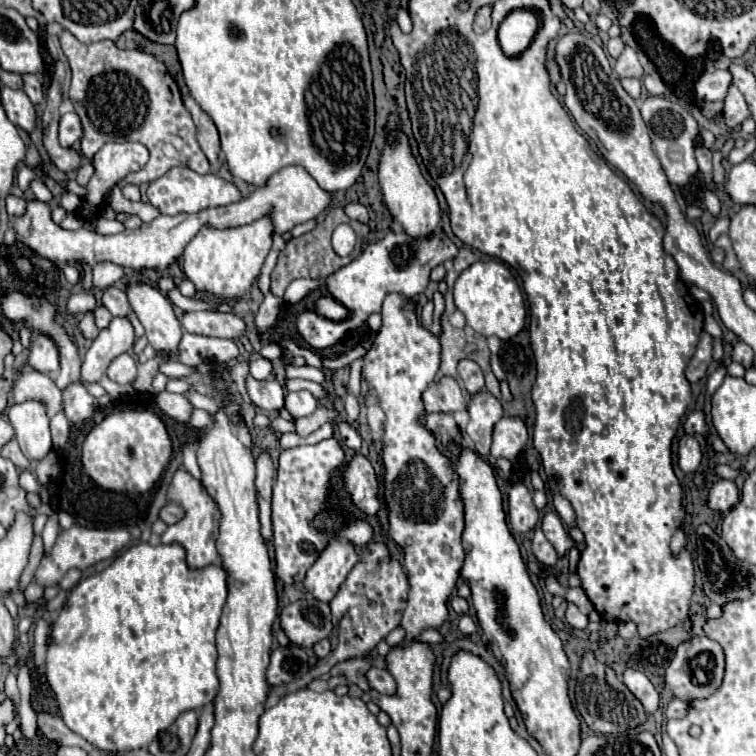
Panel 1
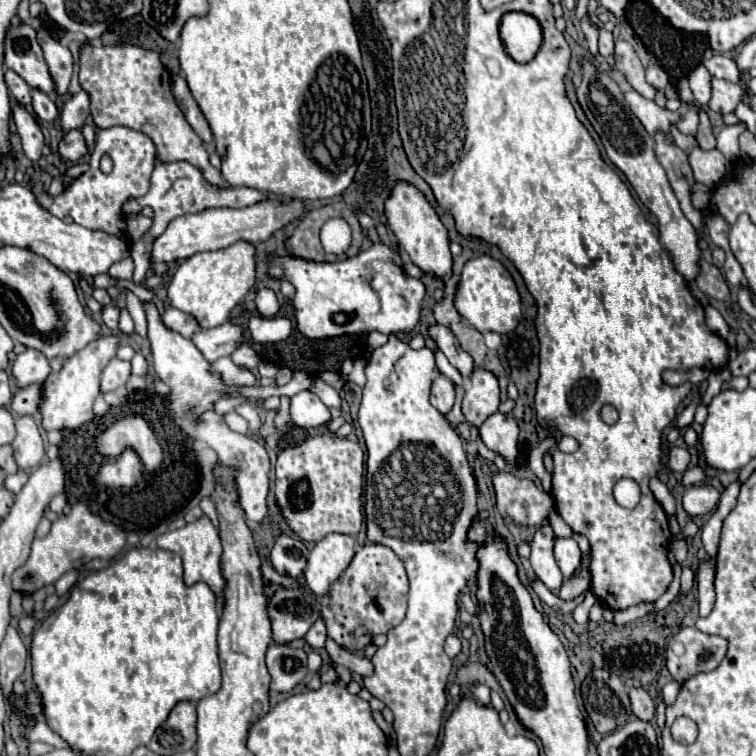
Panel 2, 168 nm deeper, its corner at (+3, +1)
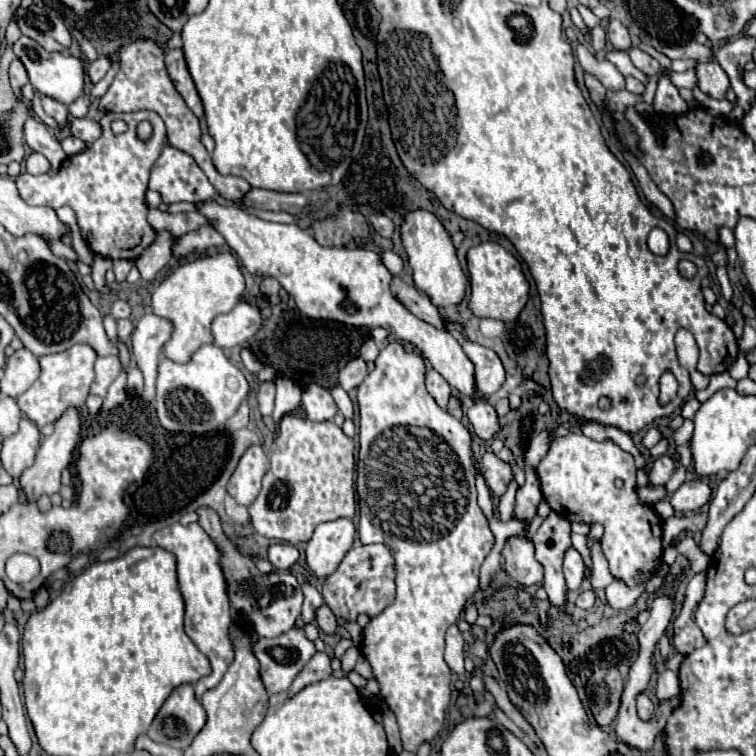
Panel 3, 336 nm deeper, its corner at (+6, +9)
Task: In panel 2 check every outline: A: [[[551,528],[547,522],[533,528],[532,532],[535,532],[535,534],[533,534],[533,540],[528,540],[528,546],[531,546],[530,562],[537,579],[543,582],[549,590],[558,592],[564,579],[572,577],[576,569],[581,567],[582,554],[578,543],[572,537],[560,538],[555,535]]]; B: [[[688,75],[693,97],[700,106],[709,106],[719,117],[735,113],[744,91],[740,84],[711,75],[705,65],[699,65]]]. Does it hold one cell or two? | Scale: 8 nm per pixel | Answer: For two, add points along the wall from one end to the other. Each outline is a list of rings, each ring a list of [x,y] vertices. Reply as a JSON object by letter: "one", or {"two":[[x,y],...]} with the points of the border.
{"A":{"two":[[555,535],[553,538],[553,556],[559,570],[565,577]]},"B":{"two":[[713,76],[710,79],[711,95],[707,102],[708,105]]}}

